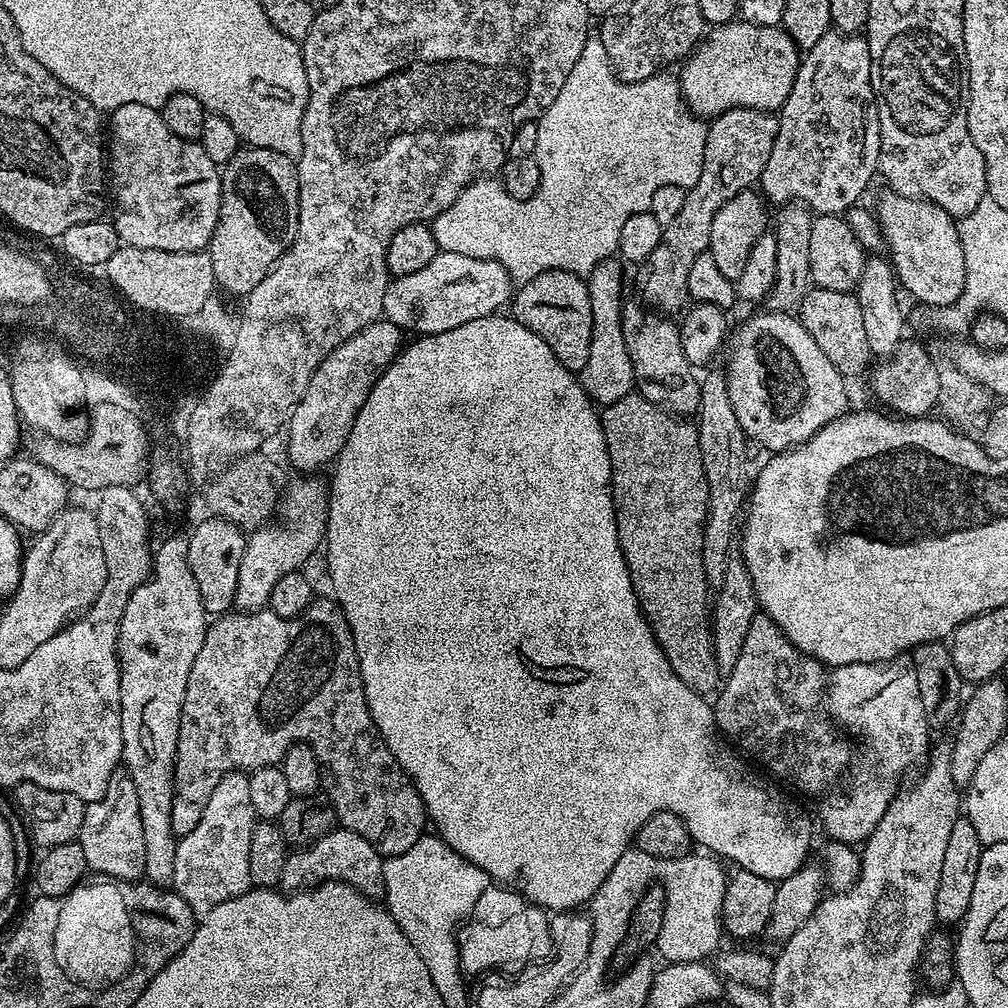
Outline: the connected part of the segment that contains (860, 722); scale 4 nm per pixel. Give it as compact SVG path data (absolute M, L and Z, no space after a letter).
M907 655L877 664L838 666L826 684L826 708L842 727L861 738L865 768L864 782L854 785L848 796L821 806L820 824L829 841L860 846L874 826L882 822L882 814L892 804L900 779L915 764L923 765L930 752L930 727L918 694L915 666Z

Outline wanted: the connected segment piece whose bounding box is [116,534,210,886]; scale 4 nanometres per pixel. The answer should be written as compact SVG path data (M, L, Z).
M172 536L155 549L152 557L152 574L128 596L122 614L120 633L116 643L116 655L120 658L120 705L122 706L122 757L123 767L138 790L138 810L142 814L142 838L146 841L147 883L171 885L174 878L174 854L177 836L172 829L172 795L174 794L174 766L178 730L182 718L182 702L186 698L186 682L190 682L190 670L198 650L208 633L209 613L202 606L202 594L198 594L198 582L190 574L188 565L188 536Z

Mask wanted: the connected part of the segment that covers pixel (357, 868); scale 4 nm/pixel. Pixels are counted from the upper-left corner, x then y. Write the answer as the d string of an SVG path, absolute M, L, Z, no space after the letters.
M337 827L313 844L289 851L286 866L282 866L279 887L284 890L311 890L327 880L340 880L360 889L365 896L383 897L385 857L366 838L354 834L348 828Z

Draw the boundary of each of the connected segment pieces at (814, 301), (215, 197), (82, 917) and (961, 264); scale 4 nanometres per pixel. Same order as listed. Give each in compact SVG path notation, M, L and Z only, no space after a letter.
M815 286L809 287L808 293L800 303L798 319L800 325L806 330L806 334L810 334L810 338L814 338L814 342L818 342L818 350L822 350L822 354L826 354L826 358L830 358L830 362L834 362L834 370L841 372L845 378L860 376L864 371L865 375L869 371L874 357L870 350L870 342L866 342L866 330L862 323L862 306L858 306L856 297L852 292L826 290Z
M138 102L111 109L112 129L106 132L106 156L110 161L110 188L116 191L116 233L121 245L146 250L203 252L212 241L220 213L221 169L210 160L200 140L178 138L162 122L159 111Z
M97 881L81 883L61 899L52 943L55 960L68 977L85 988L103 990L119 981L128 986L140 976L141 969L140 932L136 932L132 904L128 904L138 882Z
M885 191L885 196L874 204L876 220L884 235L887 251L892 251L890 263L899 287L916 300L935 308L950 306L962 294L966 274L966 258L962 258L962 242L957 221L942 206L929 200L917 200L914 196L899 196L897 192Z

